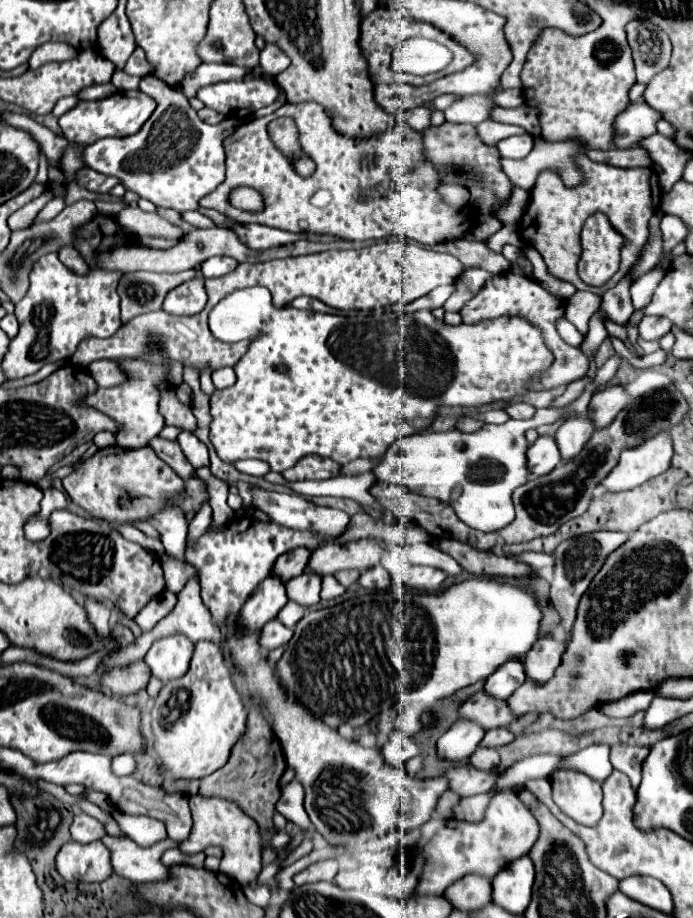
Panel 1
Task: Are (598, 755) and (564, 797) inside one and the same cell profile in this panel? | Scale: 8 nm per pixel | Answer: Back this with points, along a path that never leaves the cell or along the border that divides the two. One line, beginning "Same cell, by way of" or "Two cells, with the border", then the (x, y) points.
Two cells, with the border (553, 773), (559, 772), (563, 769), (576, 769), (588, 773), (592, 778), (598, 779), (598, 782), (601, 783)

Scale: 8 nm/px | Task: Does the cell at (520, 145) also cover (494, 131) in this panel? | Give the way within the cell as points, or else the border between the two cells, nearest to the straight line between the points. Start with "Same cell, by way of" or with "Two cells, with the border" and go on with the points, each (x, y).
Two cells, with the border (495, 145), (504, 138), (509, 138), (510, 136), (522, 135), (526, 133)

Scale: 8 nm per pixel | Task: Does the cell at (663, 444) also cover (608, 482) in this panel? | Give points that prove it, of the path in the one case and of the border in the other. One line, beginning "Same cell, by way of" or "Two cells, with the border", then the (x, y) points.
Same cell, by way of (619, 476)

